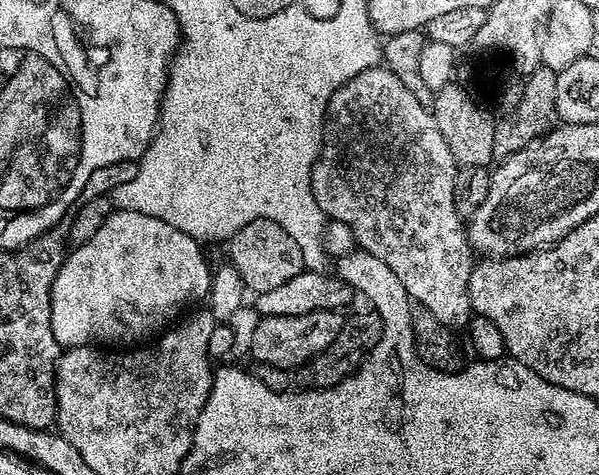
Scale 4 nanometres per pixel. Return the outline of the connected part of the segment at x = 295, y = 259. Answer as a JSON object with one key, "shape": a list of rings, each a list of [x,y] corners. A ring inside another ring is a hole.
{"shape":[[[266,218],[251,220],[251,224],[239,228],[239,232],[235,232],[235,236],[229,239],[227,249],[229,249],[228,265],[238,270],[246,291],[254,295],[271,292],[271,288],[282,286],[287,280],[299,276],[305,269],[303,252],[299,252],[299,244],[295,244],[295,240],[291,240],[291,236],[287,236],[287,232],[279,228],[275,220]]]}

